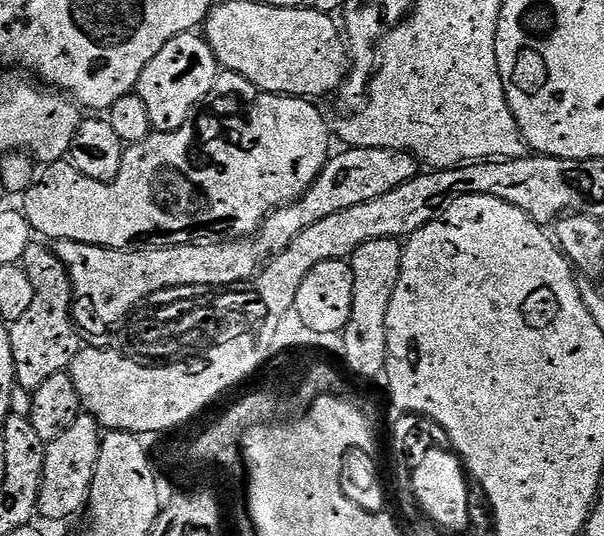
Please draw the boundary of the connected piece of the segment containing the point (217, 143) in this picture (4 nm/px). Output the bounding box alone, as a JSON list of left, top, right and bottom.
[23,70,331,249]

